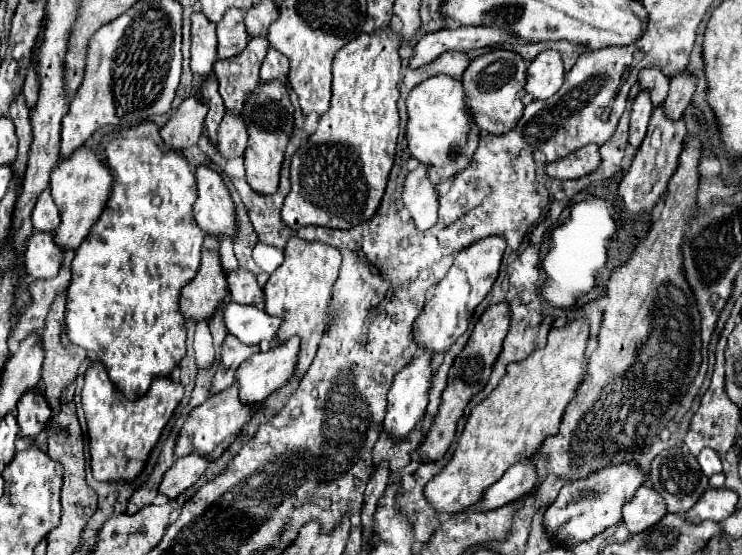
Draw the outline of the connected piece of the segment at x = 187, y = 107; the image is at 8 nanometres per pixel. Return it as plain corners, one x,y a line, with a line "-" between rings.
190,95
188,99
184,99
170,121
160,129
164,143
176,151
196,145
202,135
206,113
208,105
198,95

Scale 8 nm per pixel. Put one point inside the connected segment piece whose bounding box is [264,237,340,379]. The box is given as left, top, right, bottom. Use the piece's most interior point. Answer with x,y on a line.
298,292

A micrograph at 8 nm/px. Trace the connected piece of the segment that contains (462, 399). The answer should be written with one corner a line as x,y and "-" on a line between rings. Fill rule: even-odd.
506,301
502,303
496,303
496,305
490,305
484,315
480,317
480,321
476,323
464,351
460,353
460,357
456,357
450,373
448,373
448,387
444,389
442,393
442,405
438,409
438,415
436,415
436,421
432,423
430,431
428,431
428,437
422,441
422,445
416,449
416,455
414,459
420,459
420,461
438,461
444,457
444,453
448,451
448,447
452,445
454,437
456,437
456,427
458,427
458,421
462,419
464,415
464,409
468,405
468,401
488,383
488,377
490,377
490,371
492,371
492,365
502,349
502,341
508,333
508,325
510,325
510,305

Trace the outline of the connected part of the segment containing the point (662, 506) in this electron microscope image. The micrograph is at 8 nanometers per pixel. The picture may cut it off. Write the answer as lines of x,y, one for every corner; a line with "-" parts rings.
644,483
630,499
630,503
626,503
626,507
622,509
622,521
634,535
656,525
666,513
668,511
662,495
650,483

